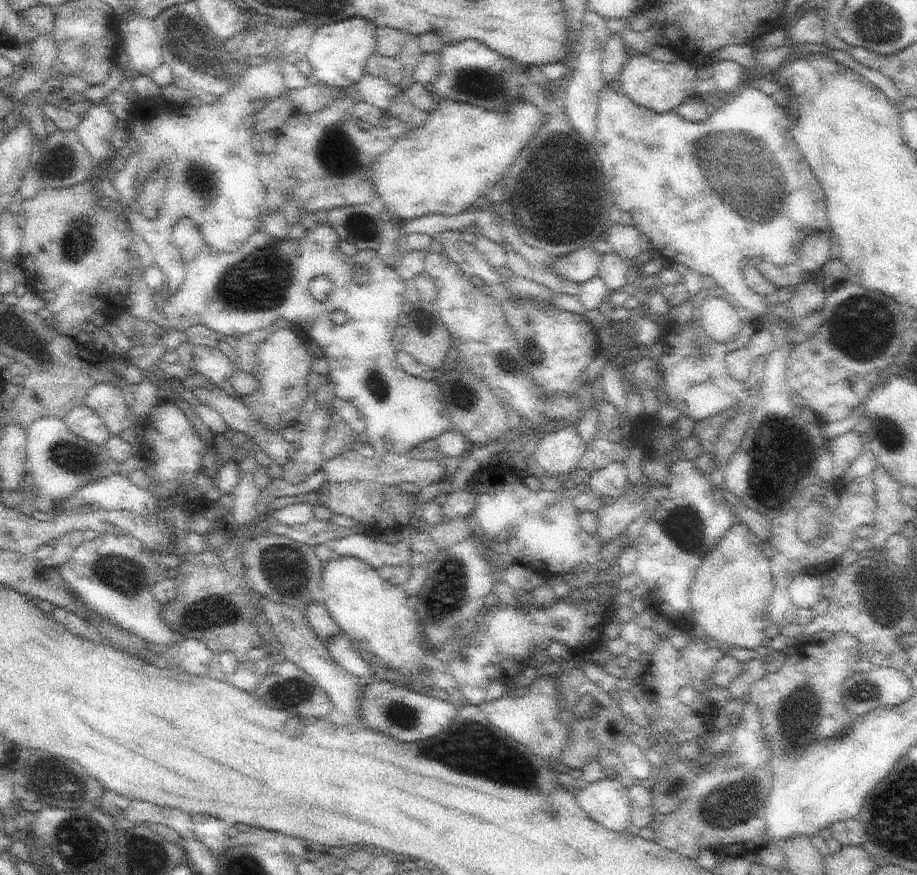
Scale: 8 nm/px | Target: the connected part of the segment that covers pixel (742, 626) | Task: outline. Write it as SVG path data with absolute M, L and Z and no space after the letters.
M738 522L706 552L706 558L694 576L690 600L695 623L704 629L709 639L716 640L724 648L745 648L763 653L766 628L772 624L769 609L773 591L774 580L766 546L746 524Z

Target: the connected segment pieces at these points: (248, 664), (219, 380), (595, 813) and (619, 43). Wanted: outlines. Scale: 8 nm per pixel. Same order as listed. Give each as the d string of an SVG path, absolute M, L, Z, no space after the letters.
M270 651L266 660L258 662L246 660L246 662L239 663L236 671L227 678L227 681L245 692L254 693L258 684L270 674L270 666L284 660L284 654L281 651L279 653Z
M192 346L192 358L194 358L194 368L196 373L206 376L214 386L221 389L229 396L240 397L240 394L232 386L232 376L236 372L237 366L230 362L230 358L218 350L206 346Z
M604 778L575 795L582 811L604 829L623 832L632 825L630 796L620 780Z
M611 32L610 39L604 46L604 55L602 60L602 73L604 84L619 86L622 70L626 62L630 59L632 53L626 48L622 35Z

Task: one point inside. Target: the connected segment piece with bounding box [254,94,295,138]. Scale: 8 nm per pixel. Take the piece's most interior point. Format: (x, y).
(276, 111)

